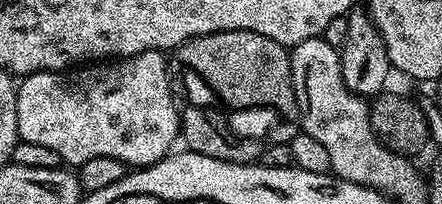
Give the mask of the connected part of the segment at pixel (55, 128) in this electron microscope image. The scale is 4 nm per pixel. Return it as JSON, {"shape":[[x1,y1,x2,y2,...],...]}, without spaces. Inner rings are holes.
{"shape":[[143,51,109,62,112,63,109,67,84,65,67,73,39,71,36,75,27,76,16,92,21,140,54,149,60,160,68,165,79,165,94,157,114,157,132,169,149,167,177,146,176,139,178,143,181,134,182,111,178,103,176,107,176,99,172,96,168,63,164,59,167,58,163,51]]}

